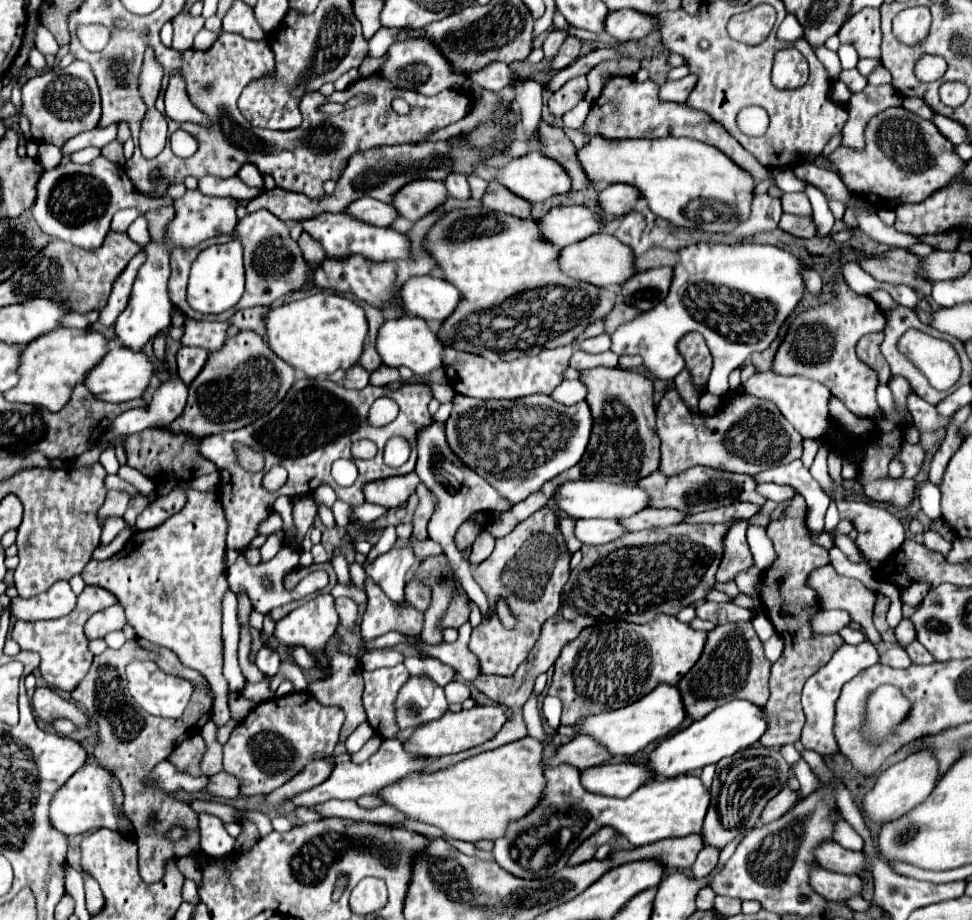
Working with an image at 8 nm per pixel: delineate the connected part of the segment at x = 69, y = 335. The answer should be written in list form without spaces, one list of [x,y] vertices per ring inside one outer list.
[[[58,327],[50,335],[42,335],[26,349],[22,349],[20,363],[20,381],[14,389],[4,393],[4,399],[14,403],[30,403],[44,407],[48,411],[60,411],[70,401],[72,389],[86,379],[86,375],[104,359],[108,353],[108,339],[90,327],[86,329],[68,329]]]

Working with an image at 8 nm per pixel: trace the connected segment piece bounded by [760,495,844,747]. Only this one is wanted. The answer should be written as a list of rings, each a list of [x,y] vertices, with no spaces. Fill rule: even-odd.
[[[796,495],[794,501],[788,505],[786,513],[780,519],[770,521],[768,525],[768,537],[774,543],[774,549],[778,553],[778,559],[770,571],[764,573],[766,587],[762,591],[762,603],[768,609],[768,617],[774,623],[776,631],[784,639],[784,653],[782,657],[772,665],[770,673],[770,699],[764,705],[764,711],[770,719],[770,727],[766,735],[760,739],[766,747],[782,747],[782,745],[794,745],[800,741],[800,733],[804,727],[804,713],[800,705],[800,691],[810,675],[824,667],[834,651],[844,645],[844,641],[838,635],[812,635],[808,619],[818,611],[818,597],[814,591],[806,585],[810,571],[830,563],[828,551],[822,551],[820,547],[814,547],[806,535],[806,503],[802,495]]]

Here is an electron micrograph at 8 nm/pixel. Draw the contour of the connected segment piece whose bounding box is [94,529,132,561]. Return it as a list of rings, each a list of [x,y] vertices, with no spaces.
[[[126,529],[126,531],[122,531],[122,533],[118,533],[116,535],[116,539],[110,543],[110,545],[100,545],[96,551],[94,551],[94,559],[98,559],[98,561],[102,561],[102,559],[110,559],[110,557],[114,557],[122,547],[124,547],[124,543],[130,539],[130,531]]]

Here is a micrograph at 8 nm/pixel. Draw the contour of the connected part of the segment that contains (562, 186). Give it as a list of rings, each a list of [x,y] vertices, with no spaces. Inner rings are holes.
[[[534,151],[512,159],[506,167],[500,167],[496,181],[530,203],[572,191],[572,181],[566,169],[552,157]]]

